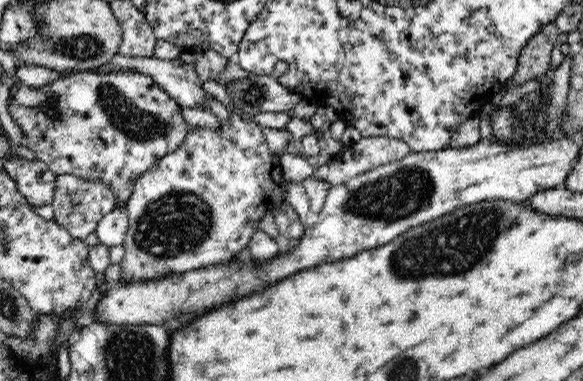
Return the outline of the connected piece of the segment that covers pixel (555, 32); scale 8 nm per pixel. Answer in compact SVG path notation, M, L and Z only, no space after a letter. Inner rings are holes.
M555 22L545 24L521 48L516 72L506 81L506 86L515 88L526 81L533 81L545 75L551 67L551 51L561 38L562 31Z

